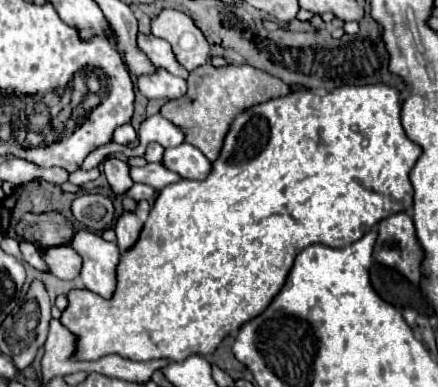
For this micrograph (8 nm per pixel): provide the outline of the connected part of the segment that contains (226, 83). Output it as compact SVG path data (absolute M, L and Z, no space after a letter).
M202 65L198 69L194 69L188 77L188 93L180 99L168 101L160 113L166 119L172 119L172 123L180 123L180 127L184 127L184 131L188 131L188 143L192 143L194 147L200 147L200 151L204 151L204 155L210 161L216 161L220 155L220 149L224 145L224 137L230 131L230 125L234 121L234 117L238 113L258 103L288 95L290 87L280 81L278 77L260 71L252 65L226 65L226 67L212 67Z

